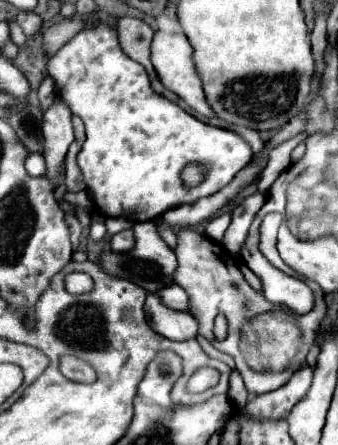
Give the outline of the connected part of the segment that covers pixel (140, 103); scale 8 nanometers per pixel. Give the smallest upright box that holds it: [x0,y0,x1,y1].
[47,22,253,222]

